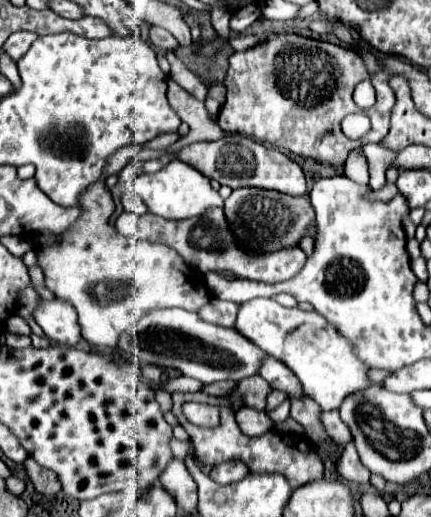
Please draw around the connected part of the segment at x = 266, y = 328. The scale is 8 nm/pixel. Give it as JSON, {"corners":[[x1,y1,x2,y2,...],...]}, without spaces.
{"corners":[[250,299,250,301,238,305,234,329,238,329,240,335,250,339,262,351,266,351,268,355,272,355,274,359,278,359,286,367,290,367,294,371,294,375,300,379,306,395,310,399,314,399,322,407,322,411,338,409,346,395,366,387,370,381,368,379,368,367,354,355,350,343,346,343,346,339,342,339,342,335,338,335,338,331,334,331,334,327,330,327,330,323,326,323,326,319,322,319,322,315,318,315,316,311,306,313,306,311,300,311,298,307,286,309,272,299]]}

